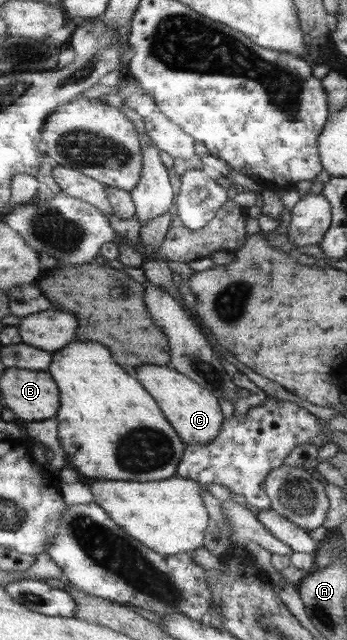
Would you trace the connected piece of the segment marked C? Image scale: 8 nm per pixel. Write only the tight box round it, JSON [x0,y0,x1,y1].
[131,364,226,445]

